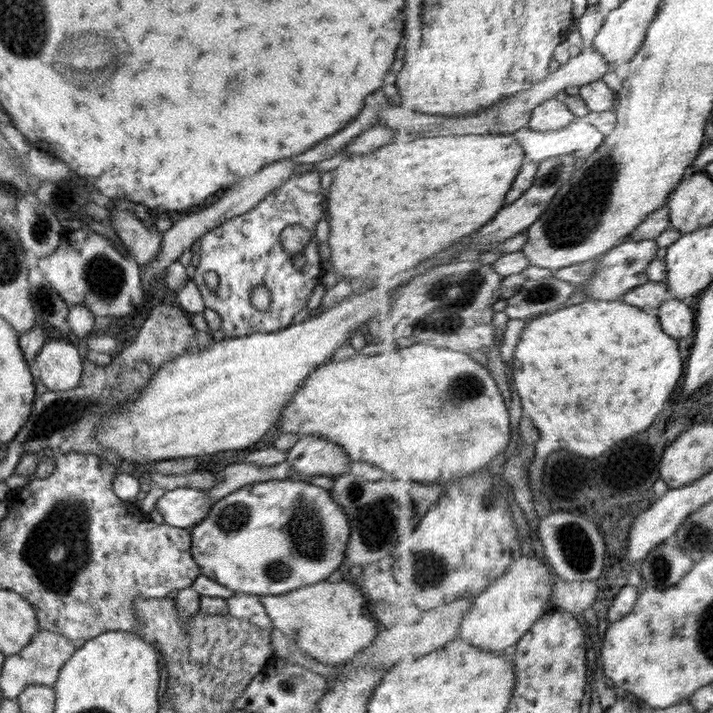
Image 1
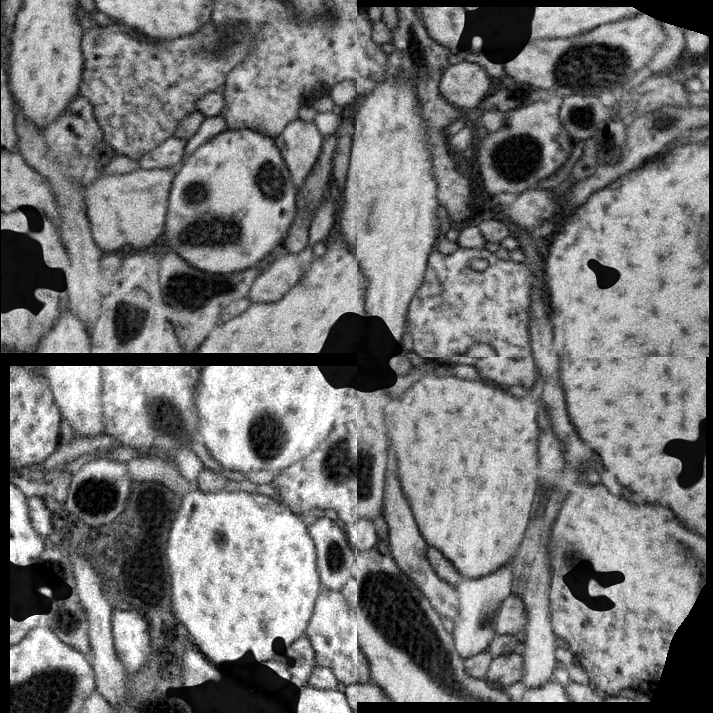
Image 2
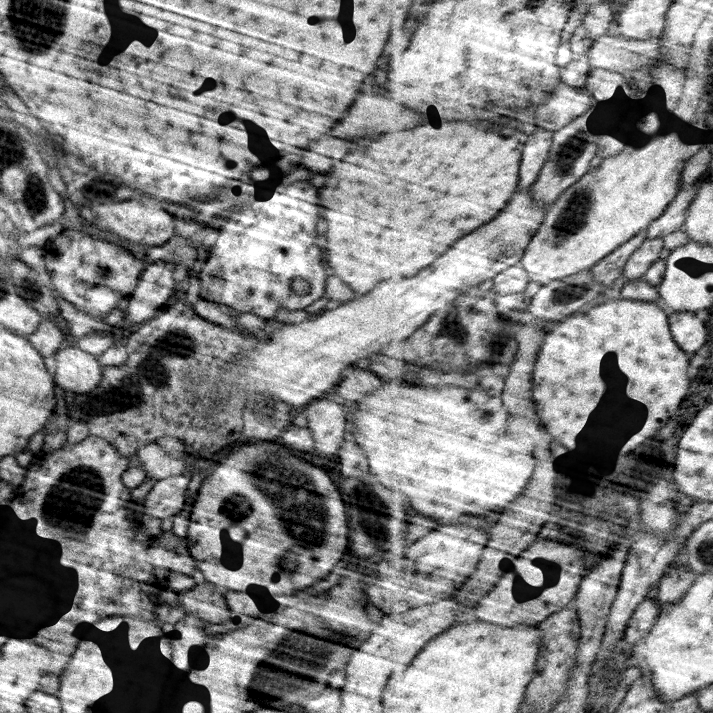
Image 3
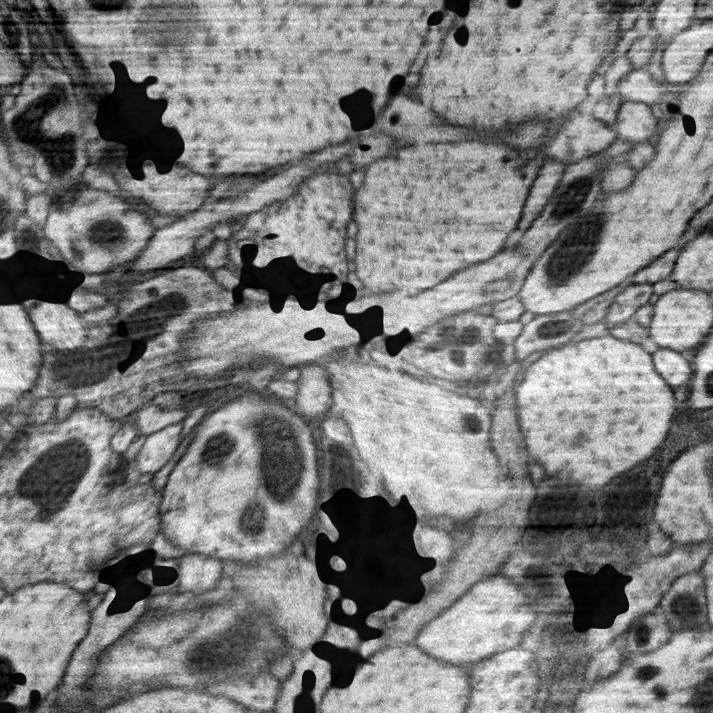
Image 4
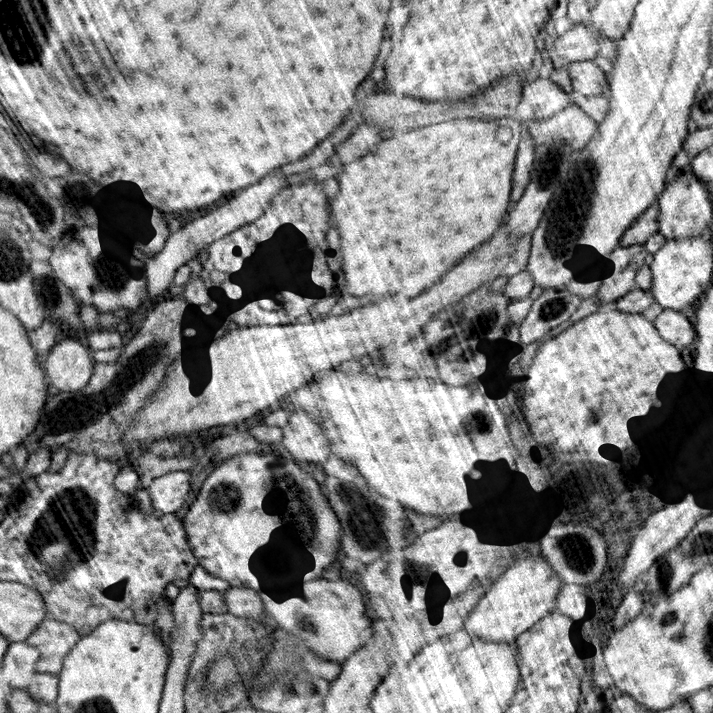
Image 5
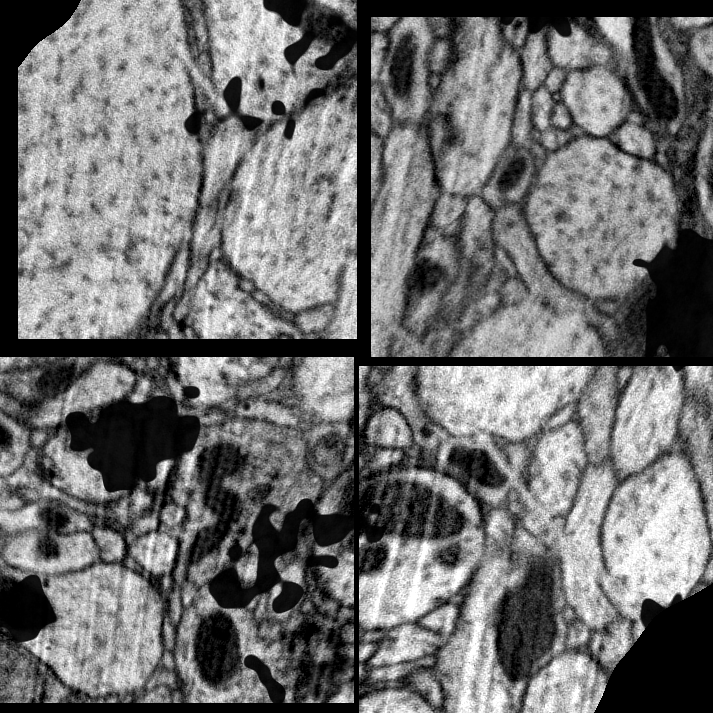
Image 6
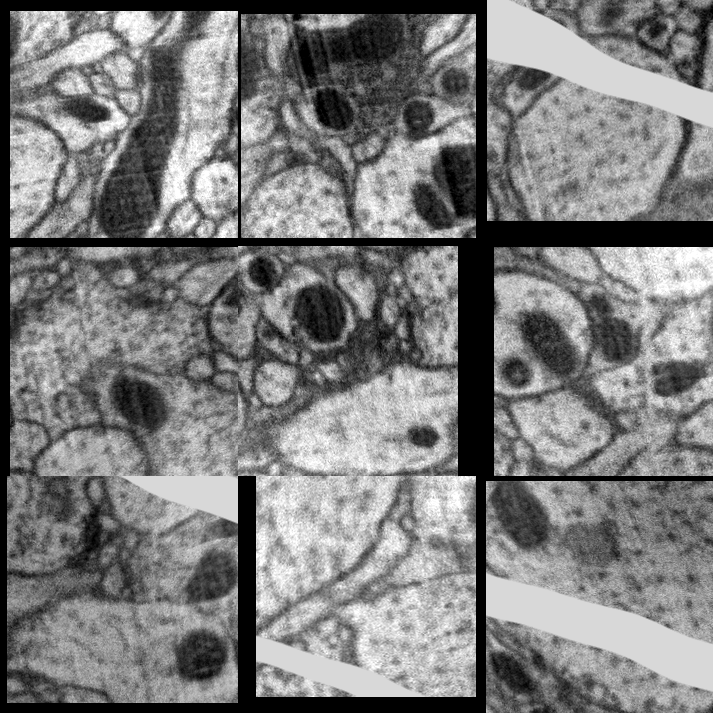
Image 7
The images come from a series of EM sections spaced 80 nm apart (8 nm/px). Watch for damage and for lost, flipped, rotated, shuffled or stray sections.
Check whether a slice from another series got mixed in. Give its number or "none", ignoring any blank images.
none

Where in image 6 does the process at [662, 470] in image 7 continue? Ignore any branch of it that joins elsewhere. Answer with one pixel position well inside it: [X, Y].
[657, 539]

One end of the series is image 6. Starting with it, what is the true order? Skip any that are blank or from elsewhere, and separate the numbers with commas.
6, 3, 4, 5, 1, 2, 7

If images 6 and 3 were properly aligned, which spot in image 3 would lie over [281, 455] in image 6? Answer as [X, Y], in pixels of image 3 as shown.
[231, 379]

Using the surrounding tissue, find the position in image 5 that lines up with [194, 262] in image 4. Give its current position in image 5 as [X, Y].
[180, 295]

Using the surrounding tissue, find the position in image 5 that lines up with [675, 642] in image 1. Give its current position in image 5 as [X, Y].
[673, 644]

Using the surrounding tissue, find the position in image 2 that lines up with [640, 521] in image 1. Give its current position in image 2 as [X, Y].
[95, 570]

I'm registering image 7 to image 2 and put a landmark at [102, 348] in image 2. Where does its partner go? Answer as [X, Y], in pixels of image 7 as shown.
[707, 390]

